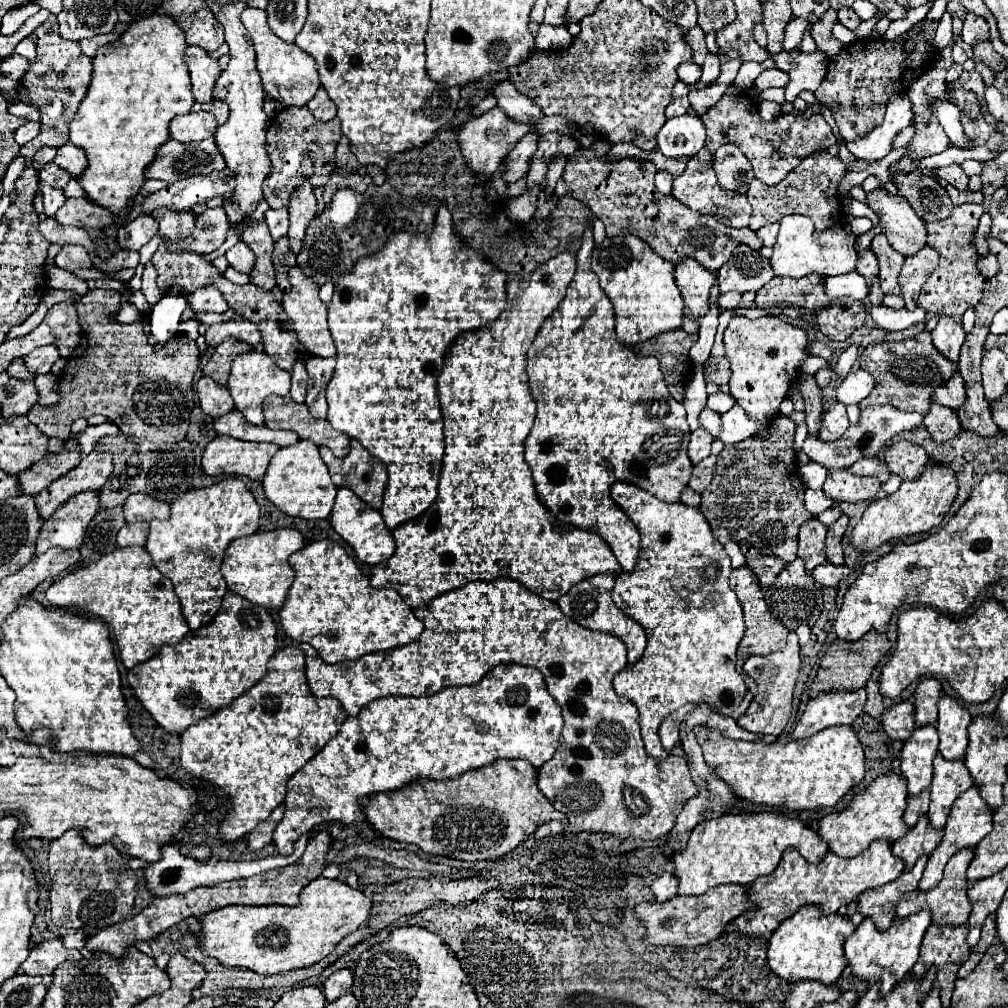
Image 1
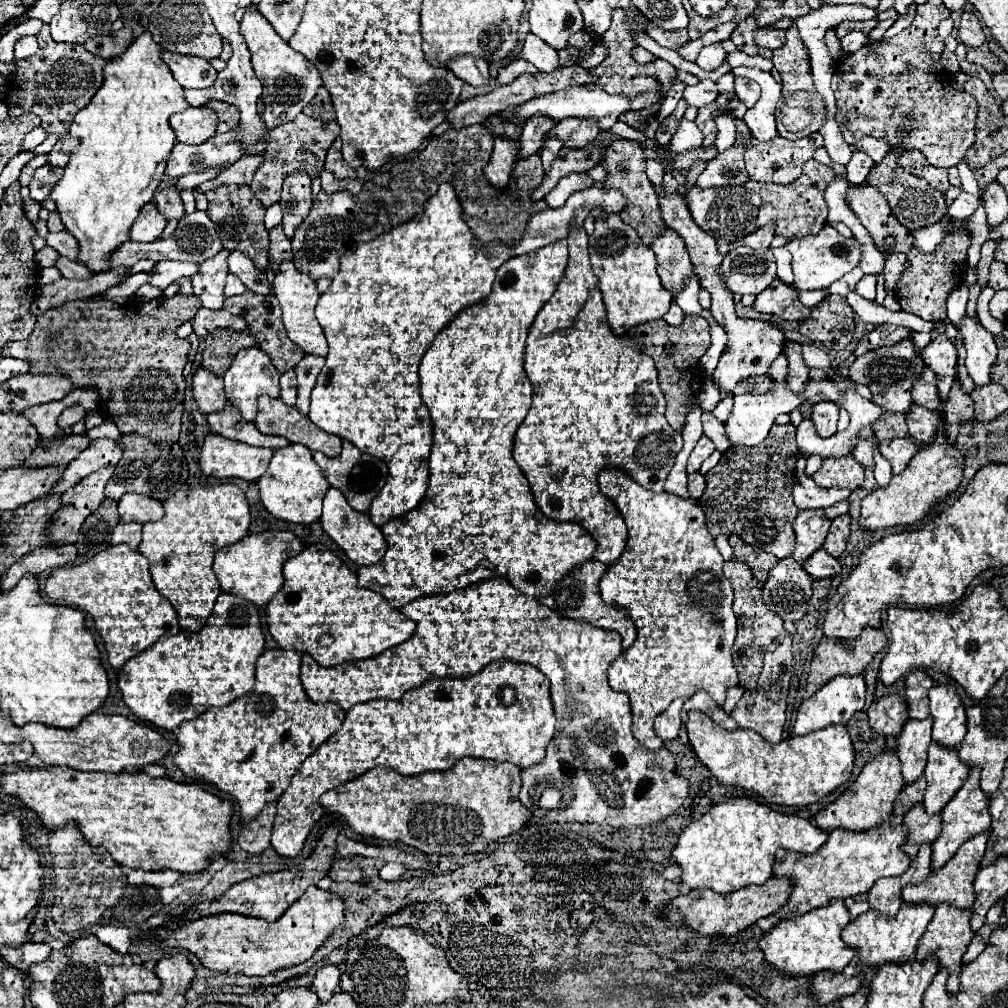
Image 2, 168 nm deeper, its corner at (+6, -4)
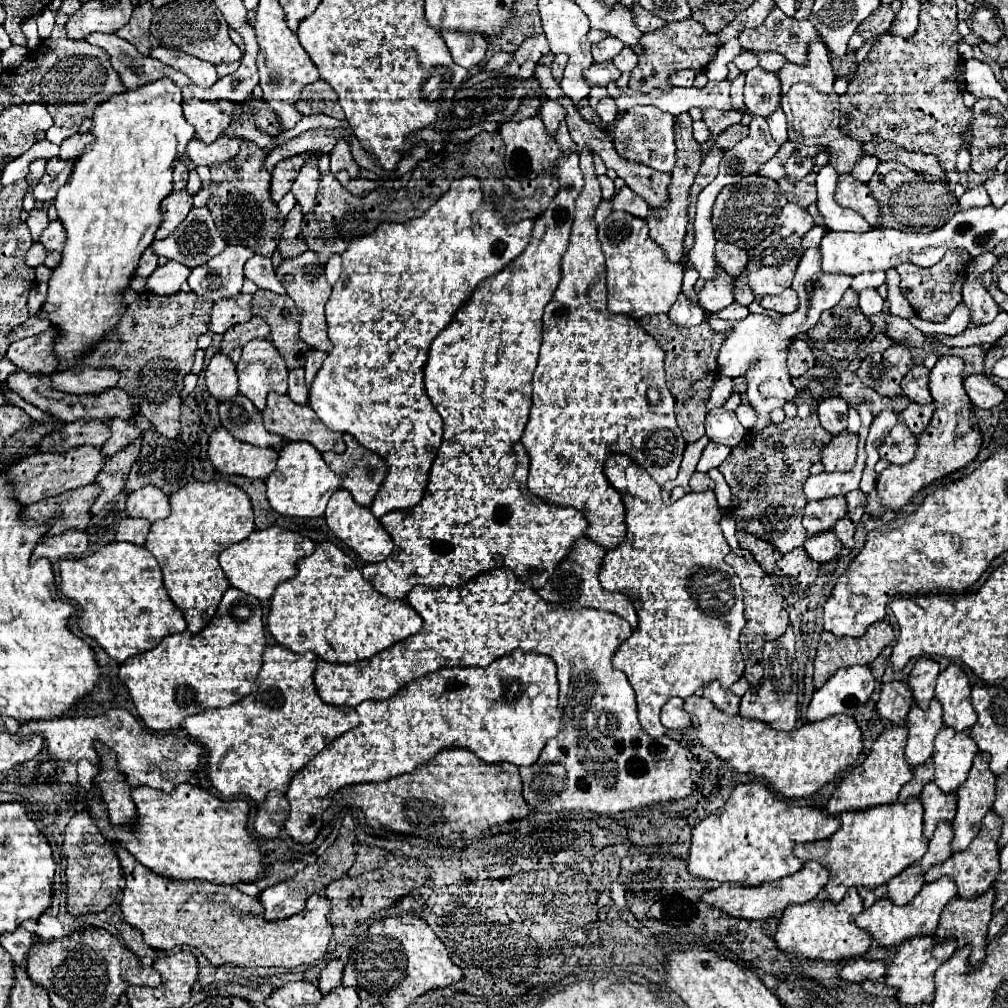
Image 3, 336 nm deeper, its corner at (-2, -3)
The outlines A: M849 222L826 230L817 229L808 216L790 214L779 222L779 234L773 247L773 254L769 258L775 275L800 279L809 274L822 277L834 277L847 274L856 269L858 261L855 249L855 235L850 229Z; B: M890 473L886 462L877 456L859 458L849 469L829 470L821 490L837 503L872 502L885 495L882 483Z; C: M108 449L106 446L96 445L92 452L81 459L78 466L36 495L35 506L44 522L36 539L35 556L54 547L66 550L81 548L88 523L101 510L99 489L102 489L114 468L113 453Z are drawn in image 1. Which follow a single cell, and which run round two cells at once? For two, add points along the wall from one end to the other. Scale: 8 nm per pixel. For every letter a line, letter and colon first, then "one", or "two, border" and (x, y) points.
A: one
B: two, border (849, 470), (856, 474), (873, 475), (881, 483)
C: two, border (98, 490), (85, 489), (72, 495), (59, 505), (44, 521)

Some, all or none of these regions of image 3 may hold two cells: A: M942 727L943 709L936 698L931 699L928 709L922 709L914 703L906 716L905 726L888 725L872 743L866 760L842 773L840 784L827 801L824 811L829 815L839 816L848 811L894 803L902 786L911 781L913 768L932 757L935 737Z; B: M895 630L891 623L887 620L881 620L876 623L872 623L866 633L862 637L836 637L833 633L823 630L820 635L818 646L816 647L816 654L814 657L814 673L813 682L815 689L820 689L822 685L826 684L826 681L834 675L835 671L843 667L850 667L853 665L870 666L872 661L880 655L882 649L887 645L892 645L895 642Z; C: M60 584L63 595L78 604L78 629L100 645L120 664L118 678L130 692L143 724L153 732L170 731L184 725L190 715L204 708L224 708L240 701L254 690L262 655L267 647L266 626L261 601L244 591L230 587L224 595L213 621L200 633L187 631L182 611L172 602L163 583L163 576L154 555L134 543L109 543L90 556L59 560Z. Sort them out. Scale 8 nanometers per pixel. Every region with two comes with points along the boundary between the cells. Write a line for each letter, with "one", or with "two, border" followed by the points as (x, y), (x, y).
A: two, border (906, 726), (908, 733), (904, 753), (907, 762), (912, 768)
B: one
C: two, border (186, 630), (168, 634), (149, 650), (128, 656), (120, 664)

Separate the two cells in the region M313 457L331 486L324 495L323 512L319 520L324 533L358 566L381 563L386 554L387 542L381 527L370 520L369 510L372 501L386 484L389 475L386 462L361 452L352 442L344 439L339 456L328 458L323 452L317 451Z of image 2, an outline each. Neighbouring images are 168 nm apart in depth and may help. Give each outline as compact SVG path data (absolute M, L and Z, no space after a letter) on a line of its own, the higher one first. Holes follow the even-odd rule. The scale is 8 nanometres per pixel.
M342 439L342 451L339 456L328 458L323 452L314 452L315 462L320 466L330 486L340 490L344 499L358 512L369 513L370 505L386 484L389 471L386 462L370 454L361 452L352 442Z
M329 488L323 499L323 512L319 524L329 539L343 550L346 556L358 566L381 563L387 550L386 538L381 527L374 525L369 513L358 512L344 499L344 495L336 488Z

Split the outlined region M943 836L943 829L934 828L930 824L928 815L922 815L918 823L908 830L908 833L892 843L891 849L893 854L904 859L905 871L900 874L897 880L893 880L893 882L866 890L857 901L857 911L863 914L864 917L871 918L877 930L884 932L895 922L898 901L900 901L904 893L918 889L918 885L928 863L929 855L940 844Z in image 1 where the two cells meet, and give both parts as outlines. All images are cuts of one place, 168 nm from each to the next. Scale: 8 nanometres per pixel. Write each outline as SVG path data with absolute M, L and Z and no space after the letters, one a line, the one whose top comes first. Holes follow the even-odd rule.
M922 815L908 833L892 843L891 849L894 855L904 859L905 870L909 870L922 855L930 855L943 836L943 829L934 828L928 815Z
M922 855L918 858L916 864L909 869L905 870L900 874L900 877L897 880L893 880L888 884L883 884L882 886L875 886L866 890L858 899L858 912L863 914L864 917L871 918L874 921L874 925L877 930L884 932L888 930L890 926L895 922L896 916L896 906L898 901L902 898L903 894L906 892L912 892L913 890L918 889L918 885L924 873L924 870L927 866L929 855Z

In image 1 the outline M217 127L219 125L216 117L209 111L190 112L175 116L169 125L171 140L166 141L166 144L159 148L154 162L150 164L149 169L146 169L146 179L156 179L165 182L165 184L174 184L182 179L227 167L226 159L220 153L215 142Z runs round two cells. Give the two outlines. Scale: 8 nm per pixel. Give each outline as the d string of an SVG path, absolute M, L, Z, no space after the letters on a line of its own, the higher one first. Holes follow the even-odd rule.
M190 112L175 116L170 121L169 132L171 139L192 142L215 137L217 127L219 125L212 112Z
M215 137L192 142L171 139L159 148L154 162L146 169L146 179L174 184L182 179L225 167L226 159L220 153Z

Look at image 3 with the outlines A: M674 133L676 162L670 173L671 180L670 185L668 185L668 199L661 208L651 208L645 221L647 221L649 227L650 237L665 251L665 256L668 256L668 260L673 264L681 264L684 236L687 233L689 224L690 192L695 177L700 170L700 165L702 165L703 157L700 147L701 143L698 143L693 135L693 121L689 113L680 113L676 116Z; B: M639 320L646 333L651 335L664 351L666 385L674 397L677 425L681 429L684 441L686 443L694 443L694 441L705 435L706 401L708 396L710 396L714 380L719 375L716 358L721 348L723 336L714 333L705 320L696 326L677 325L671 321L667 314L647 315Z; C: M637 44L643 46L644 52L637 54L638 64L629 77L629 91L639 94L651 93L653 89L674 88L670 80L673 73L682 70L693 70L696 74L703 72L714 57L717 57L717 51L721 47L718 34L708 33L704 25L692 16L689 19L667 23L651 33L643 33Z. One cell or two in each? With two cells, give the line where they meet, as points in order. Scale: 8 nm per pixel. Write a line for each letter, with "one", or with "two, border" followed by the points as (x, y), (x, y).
A: one
B: one
C: one

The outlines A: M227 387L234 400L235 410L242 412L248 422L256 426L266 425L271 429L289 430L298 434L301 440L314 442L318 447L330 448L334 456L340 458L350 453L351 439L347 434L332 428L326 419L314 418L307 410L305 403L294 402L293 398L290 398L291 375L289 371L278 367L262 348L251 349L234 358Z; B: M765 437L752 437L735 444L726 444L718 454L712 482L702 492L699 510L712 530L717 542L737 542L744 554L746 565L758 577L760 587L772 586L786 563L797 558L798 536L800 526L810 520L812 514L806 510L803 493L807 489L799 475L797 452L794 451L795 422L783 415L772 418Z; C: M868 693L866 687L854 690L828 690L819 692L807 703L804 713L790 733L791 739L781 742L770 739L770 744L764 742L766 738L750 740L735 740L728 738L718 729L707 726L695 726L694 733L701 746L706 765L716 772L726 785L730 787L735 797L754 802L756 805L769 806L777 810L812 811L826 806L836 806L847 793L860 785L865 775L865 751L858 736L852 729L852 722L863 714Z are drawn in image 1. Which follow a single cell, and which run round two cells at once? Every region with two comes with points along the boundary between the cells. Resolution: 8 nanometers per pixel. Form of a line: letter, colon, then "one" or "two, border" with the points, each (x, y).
A: two, border (288, 395), (269, 394), (262, 401), (264, 424)
B: two, border (739, 543), (742, 540), (748, 541), (763, 553), (777, 555), (785, 563)
C: two, border (850, 725), (832, 725), (805, 738), (791, 739)

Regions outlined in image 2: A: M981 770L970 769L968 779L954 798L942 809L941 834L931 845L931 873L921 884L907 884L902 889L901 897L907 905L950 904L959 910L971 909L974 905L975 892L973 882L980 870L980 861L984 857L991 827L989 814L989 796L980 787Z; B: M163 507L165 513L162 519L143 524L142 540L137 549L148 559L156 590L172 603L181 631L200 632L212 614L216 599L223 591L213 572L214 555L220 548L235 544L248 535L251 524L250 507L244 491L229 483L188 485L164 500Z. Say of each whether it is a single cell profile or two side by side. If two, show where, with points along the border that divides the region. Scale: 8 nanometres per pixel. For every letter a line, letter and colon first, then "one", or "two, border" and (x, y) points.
A: two, border (988, 830), (986, 829), (967, 839), (943, 866), (931, 872)
B: one

